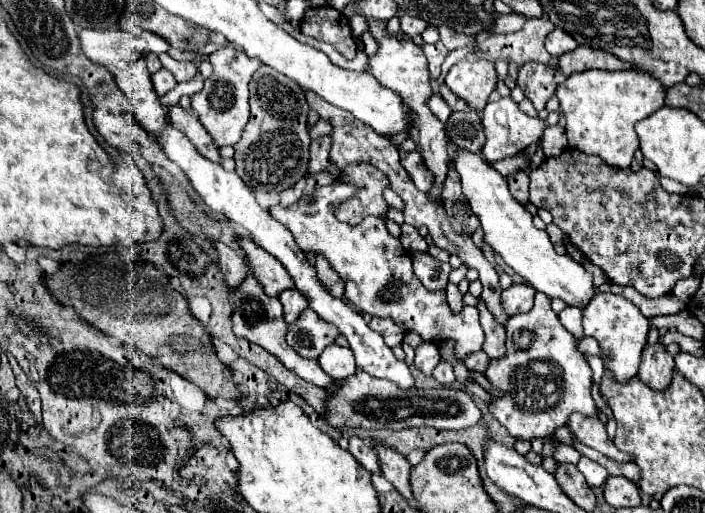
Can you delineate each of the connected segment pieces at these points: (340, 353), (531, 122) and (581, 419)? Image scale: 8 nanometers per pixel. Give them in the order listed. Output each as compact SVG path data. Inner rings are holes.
M340 345L326 347L324 353L320 355L318 363L324 369L324 373L328 373L336 381L340 381L348 375L354 375L354 371L356 371L356 361L354 361L352 351L348 347L340 347Z
M500 97L498 101L490 101L484 109L484 117L482 117L482 127L486 133L486 143L482 147L482 155L488 161L500 161L504 157L510 157L514 153L518 153L520 149L536 143L542 137L542 131L548 127L548 121L538 119L538 117L528 117L518 103L514 103L512 97Z
M572 413L568 417L568 429L570 433L580 439L580 443L604 453L606 457L614 459L614 461L628 461L628 455L624 455L622 451L616 451L616 445L608 439L606 435L606 425L600 419L592 419L580 413Z

